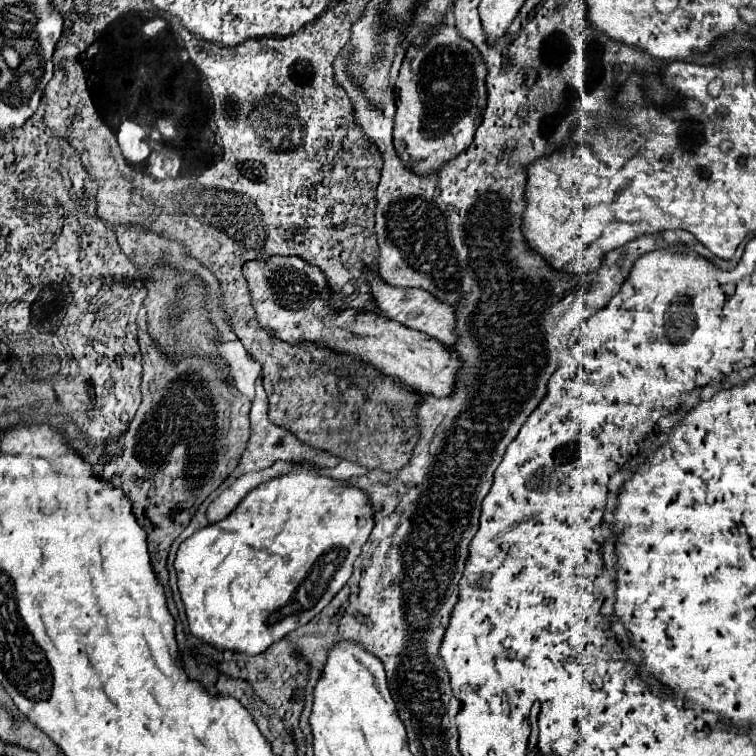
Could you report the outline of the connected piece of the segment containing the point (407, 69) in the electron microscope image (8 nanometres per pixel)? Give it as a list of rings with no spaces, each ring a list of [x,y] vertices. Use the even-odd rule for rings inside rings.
[[[439,24],[433,34],[425,40],[421,46],[411,46],[405,54],[399,78],[395,82],[395,104],[397,114],[393,118],[393,144],[397,156],[403,160],[407,168],[411,168],[417,174],[433,172],[441,168],[441,164],[447,164],[451,158],[455,158],[459,152],[463,152],[471,140],[473,134],[481,122],[485,100],[487,100],[487,88],[485,88],[485,76],[489,74],[489,68],[477,50],[473,42],[465,40],[455,26],[451,24]]]

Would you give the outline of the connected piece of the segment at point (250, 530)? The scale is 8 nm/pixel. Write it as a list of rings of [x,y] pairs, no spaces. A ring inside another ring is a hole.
[[[291,470],[291,472],[279,474],[277,478],[271,478],[263,484],[259,484],[237,504],[237,508],[227,518],[197,530],[193,536],[189,536],[179,546],[179,552],[175,558],[175,568],[177,568],[177,578],[179,578],[177,584],[179,584],[179,592],[181,592],[183,604],[185,604],[191,634],[221,650],[231,648],[231,650],[247,652],[251,656],[265,652],[271,644],[279,642],[289,632],[293,632],[295,628],[307,624],[313,616],[317,616],[317,612],[321,612],[329,604],[329,600],[333,600],[333,596],[343,588],[343,584],[347,584],[347,580],[353,574],[353,564],[357,560],[357,554],[361,554],[363,544],[369,540],[373,524],[375,524],[373,506],[369,504],[369,496],[365,496],[365,492],[359,492],[359,488],[351,486],[349,482],[333,480],[317,470]]]

